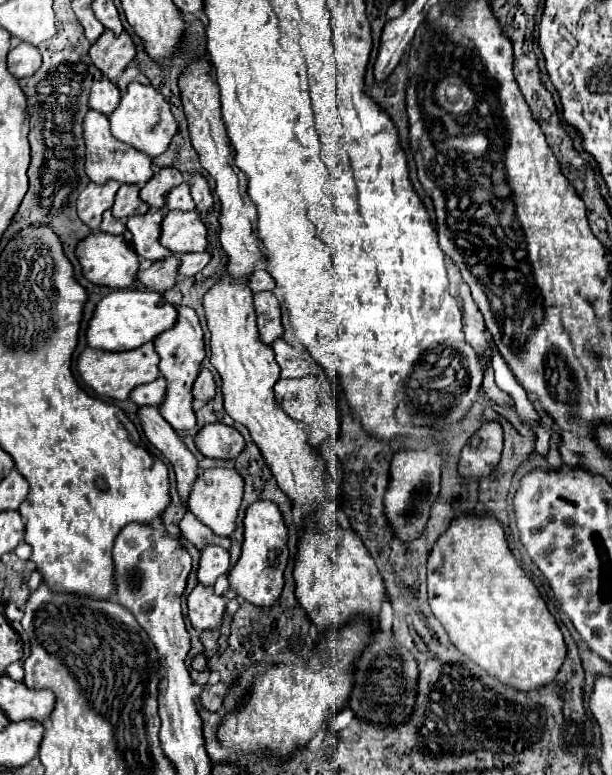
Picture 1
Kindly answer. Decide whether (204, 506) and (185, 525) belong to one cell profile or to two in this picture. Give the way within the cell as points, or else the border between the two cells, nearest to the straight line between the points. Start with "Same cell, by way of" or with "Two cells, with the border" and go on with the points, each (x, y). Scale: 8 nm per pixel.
Two cells, with the border (188, 512), (198, 517), (213, 533), (229, 538)

